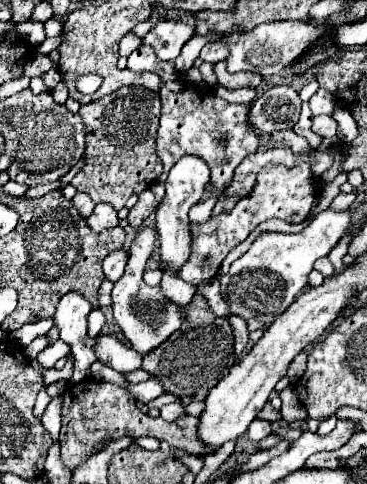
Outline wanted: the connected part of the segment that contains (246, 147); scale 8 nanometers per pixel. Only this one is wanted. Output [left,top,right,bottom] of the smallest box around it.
[128,46,258,190]

